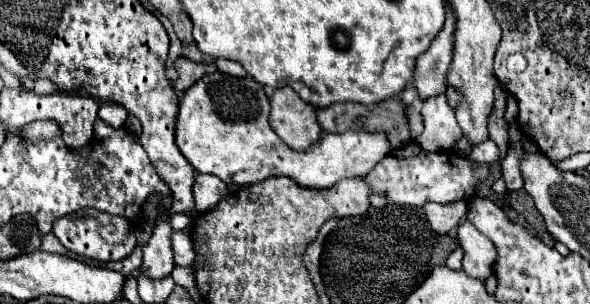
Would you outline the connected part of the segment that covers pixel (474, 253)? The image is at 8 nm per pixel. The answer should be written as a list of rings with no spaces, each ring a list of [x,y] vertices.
[[[471,221],[459,225],[459,243],[463,247],[463,271],[473,279],[487,279],[497,255],[493,243]]]

